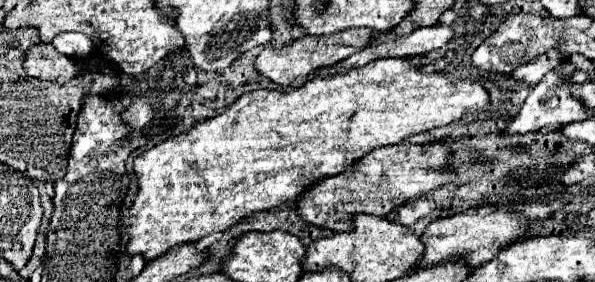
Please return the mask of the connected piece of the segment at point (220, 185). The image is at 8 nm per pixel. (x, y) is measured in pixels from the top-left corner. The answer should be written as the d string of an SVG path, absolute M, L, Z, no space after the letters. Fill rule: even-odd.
M382 58L350 72L310 78L292 92L246 92L224 114L198 120L190 130L172 134L134 160L138 192L128 210L130 222L126 226L128 242L124 254L140 254L150 262L176 246L196 242L214 232L224 232L252 212L270 210L288 200L296 200L312 182L344 172L376 146L398 144L408 136L460 120L466 110L486 108L488 92L478 82L470 78L452 78L448 74L420 74L410 58Z

